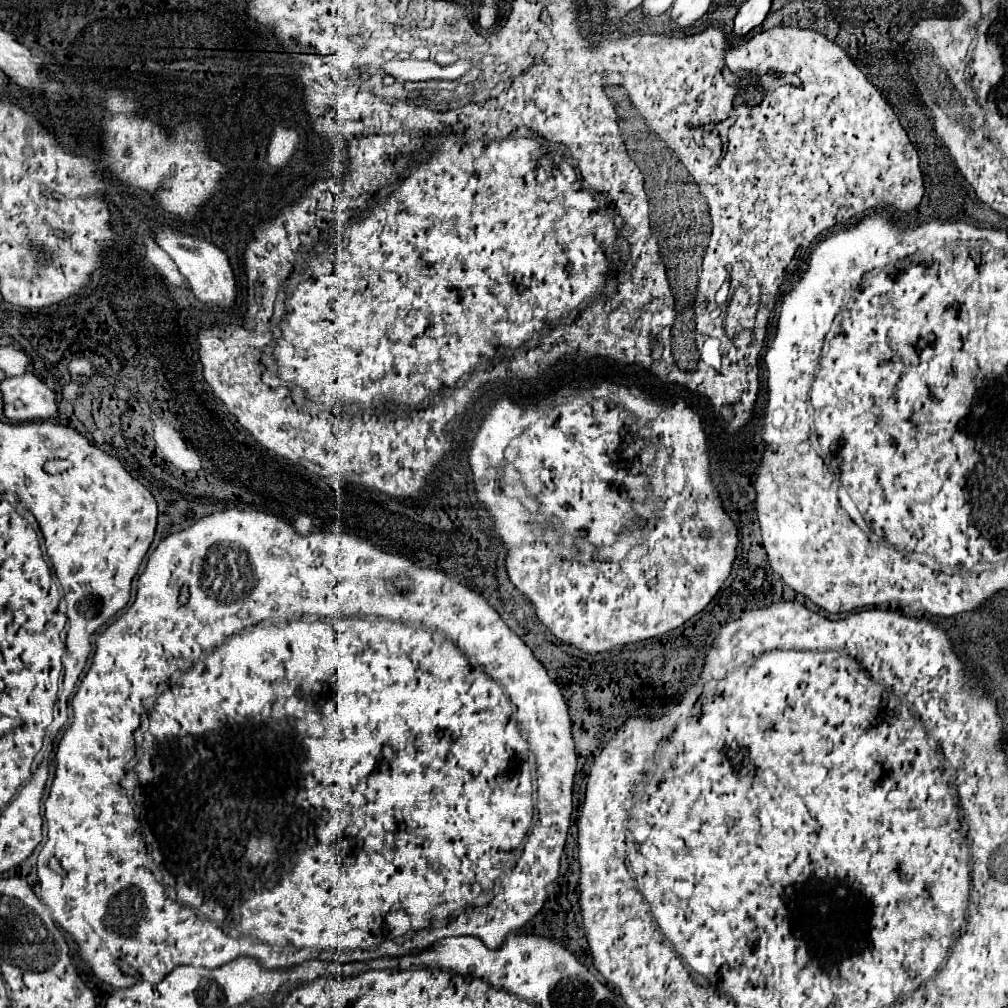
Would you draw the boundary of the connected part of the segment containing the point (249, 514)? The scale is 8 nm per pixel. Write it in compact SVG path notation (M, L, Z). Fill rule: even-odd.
M224 510L224 512L216 512L216 514L210 514L210 516L206 516L206 518L202 518L202 520L198 520L198 522L196 522L196 524L192 524L192 526L188 526L188 528L184 528L184 530L182 530L182 532L174 532L174 534L170 534L170 536L168 536L168 538L164 538L164 540L162 540L162 542L160 542L160 544L158 544L158 546L156 546L156 550L154 550L154 552L152 552L152 556L150 556L150 558L148 558L148 564L146 564L146 568L144 568L144 572L142 572L142 576L140 576L140 580L138 580L138 590L136 590L136 600L134 600L134 604L132 604L132 606L130 606L130 608L128 608L128 610L126 610L126 612L124 612L124 614L120 614L120 618L118 618L118 620L116 620L116 622L114 622L114 624L112 624L112 626L108 626L108 628L106 628L106 630L104 630L104 632L102 632L102 634L100 634L100 636L98 636L98 638L96 638L96 654L94 654L94 660L92 660L92 666L90 666L90 670L88 670L88 674L86 674L86 676L84 676L84 680L82 680L82 684L80 684L80 688L78 688L78 692L76 692L76 696L74 696L74 700L72 700L72 706L74 706L74 724L70 724L70 728L68 728L68 730L66 730L66 732L64 732L64 736L62 736L62 740L60 740L60 744L58 744L58 750L56 750L56 752L58 752L58 754L56 754L56 778L54 778L54 782L52 782L52 786L50 786L50 794L48 794L48 798L46 798L46 802L44 802L44 818L46 818L46 824L48 824L48 840L46 840L46 844L44 844L44 848L42 848L42 852L40 852L40 856L38 856L38 878L40 878L40 896L42 896L42 902L44 902L44 904L46 904L46 906L48 906L48 908L50 908L50 910L52 910L52 916L54 916L54 920L56 920L56 922L58 922L58 924L60 924L60 926L62 926L62 928L64 928L64 930L66 930L66 932L68 932L68 934L70 934L70 936L72 936L72 938L74 938L74 940L76 940L76 942L78 942L78 948L80 948L80 956L82 956L82 960L86 960L86 962L88 962L88 964L90 964L90 968L92 968L92 972L94 972L94 974L96 974L96 976L98 976L98 978L100 978L100 980L102 980L102 982L106 982L106 984L110 984L110 986L112 986L112 988L128 988L128 986L134 986L134 984L136 984L136 982L140 982L140 980L146 980L146 982L152 982L152 984L156 984L156 982L160 982L160 980L162 980L162 978L164 978L164 976L166 976L166 974L168 974L168 972L170 972L170 970L172 970L172 968L174 968L174 966L178 966L178 964L190 964L190 966L204 966L204 968L218 968L218 966L222 966L222 964L226 964L226 962L230 962L230 960L234 960L234 958L238 958L238 956L254 956L254 958L258 958L258 960L260 960L260 964L262 964L262 966L266 966L266 968L288 968L288 966L296 966L296 964L300 964L300 962L306 962L306 960L312 960L312 958L318 958L318 960L334 960L334 962L340 962L340 964L344 964L344 962L354 962L354 960L374 960L374 958L380 958L380 956L404 956L404 954L410 954L410 952L412 952L412 950L416 950L416 948L426 948L426 946L430 946L430 944L432 944L432 942L434 942L434 940L438 940L438 938L446 938L446 936L466 936L466 934L468 934L468 936L478 936L478 938L480 938L480 940L482 940L482 942L484 942L484 944L486 944L486 946L487 946L487 947L488 947L488 948L489 948L489 949L493 949L493 950L494 950L494 949L496 949L496 948L499 948L499 947L500 947L500 946L501 946L501 945L502 945L502 944L503 944L503 943L504 943L504 940L505 940L505 938L506 938L506 934L510 934L510 932L514 932L514 930L518 930L518 928L520 928L520 926L524 926L524 924L526 924L526 922L528 922L528 920L530 920L530 918L534 918L534 914L536 914L536 912L538 912L538 910L540 910L540 908L542 908L542 904L544 904L544 900L546 900L546 886L548 886L548 884L550 884L550 882L554 882L554 880L556 880L556 876L558 876L558 866L560 866L560 856L562 856L562 850L564 850L564 842L566 842L566 834L568 834L568 826L570 826L570 814L572 814L572 782L574 782L574 774L576 774L576 754L574 754L574 740L572 740L572 732L570 732L570 726L572 726L572 722L570 722L570 716L568 716L568 708L566 708L566 704L564 704L564 700L562 700L562 694L560 694L560 688L558 688L558 686L556 686L556 684L554 684L554 682L552 682L552 680L550 680L550 676L548 676L548 674L546 674L546 670L544 670L544 666L542 666L542 664L540 664L540 662L538 662L538 660L536 660L536 658L534 658L534 654L532 654L532 650L530 650L530 648L528 648L528 646L526 646L526 644L524 644L524 640L522 640L522 638L520 638L520 636L516 636L516 634L514 634L514 632L512 632L512 630L510 630L510 628L508 628L508 624L506 624L506 622L504 622L504 620L502 620L502 618L500 618L500 616L498 616L498 612L496 612L496 610L494 610L494 608L492 608L492 606L488 606L488 602L486 602L486 600L484 600L484 598L482 598L482 596L478 596L478 594L476 594L476 592L472 592L472 590L470 590L470 588L466 588L466 586L464 586L464 584L460 584L460 582L458 582L458 580L456 580L456 578L450 578L450 576L446 576L446 574L444 574L444 572L440 572L440 570L432 570L432 568L422 568L422 566L416 566L416 564L412 564L412 562L410 562L410 560L406 560L406 558L402 558L402 556L394 556L394 554L388 554L388 552L382 552L382 550L378 550L378 548L376 548L376 546L372 546L372 544L370 544L370 542L366 542L366 540L360 540L360 538L356 538L356 536L350 536L350 534L320 534L320 532L316 532L316 534L308 534L308 536L300 536L300 534L298 534L298 532L296 532L296 530L294 530L294 528L292 528L292 526L290 526L290 524L286 524L286 522L284 522L284 520L280 520L280 518L276 518L276 516L272 516L272 514L266 514L266 512L258 512L258 510ZM316 618L340 618L340 620L334 620L334 622L322 622L322 620L316 620ZM144 716L148 716L148 730L146 730L146 732L144 732L144 742L142 742L142 744L140 744L140 748L142 748L142 752L144 752L144 754L142 754L142 758L140 758L140 764L138 764L138 766L136 766L136 772L138 772L138 786L136 786L136 790L134 790L134 808L132 808L132 804L130 804L130 800L128 800L128 798L126 798L126 790L124 790L124 788L122 788L122 786L120 786L120 780L122 780L122 778L124 778L124 776L126 776L126 772L128 772L128 764L130 764L130 760L134 760L134 756L136 756L136 746L134 746L134 732L136 732L136 730L138 730L138 728L140 728L140 724L142 724L142 718L144 718ZM188 786L192 786L192 798L196 798L196 802L190 802L190 806L188 806L188 804L186 804L186 800L190 800L190 796L188 796ZM162 882L164 882L164 886L168 886L168 888L172 888L172 890L174 890L174 894L176 894L176 900L180 900L180 902L186 902L186 904L188 904L188 906L192 906L192 908L194 908L194 910L198 910L198 912L200 912L200 914L204 914L204 916L206 916L206 918L200 918L200 916L198 916L198 914L196 914L196 912L194 912L194 910L188 910L188 906L180 906L180 902L176 902L176 900L170 900L170 898L168 898L168 896L166 896L166 890L164 890L164 886L160 886L160 883L161 883L161 884L162 884ZM488 888L492 888L492 890L490 890L490 896L492 896L492 898L490 898L490 902L488 902L488 904L486 904L486 906L480 906L480 908L478 908L478 906L470 906L470 904L472 904L472 902L474 902L474 898L476 898L476 896L478 896L478 894L480 894L480 892L486 892L486 890L488 890ZM458 908L464 908L464 910L462 910L462 912L460 912L460 914L458 914L458 916L456 916L456 918L452 918L452 916L454 916L454 912L456 912L456 910L458 910ZM448 918L452 918L452 922L448 922L448 926L430 926L430 922L434 922L434 920L438 920L438 922L446 922L446 920L448 920ZM272 944L280 944L280 946L286 946L286 944L288 944L288 946L294 946L294 948L324 948L324 950L280 950L280 946L272 946ZM336 950L352 950L352 954L336 954Z

